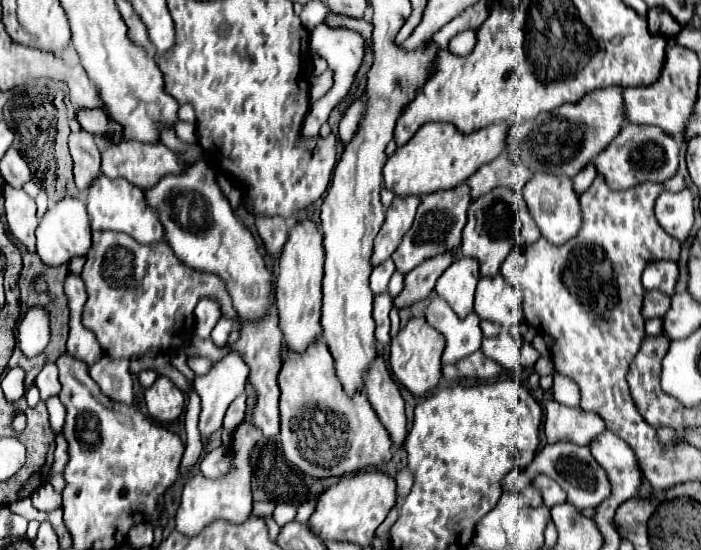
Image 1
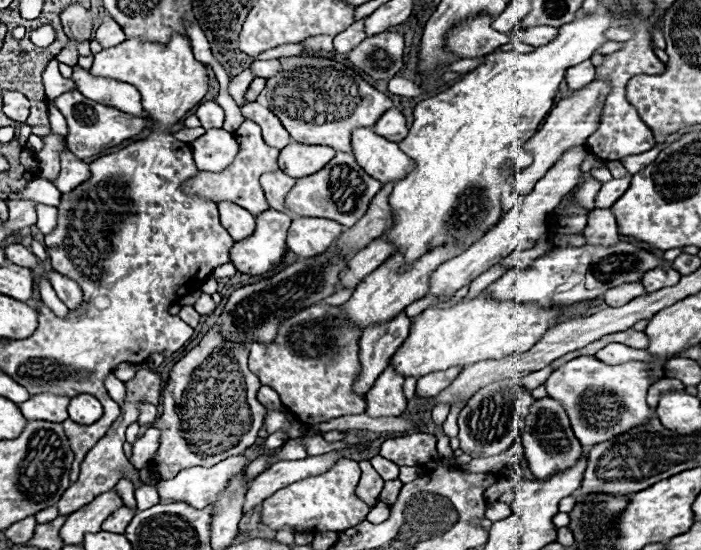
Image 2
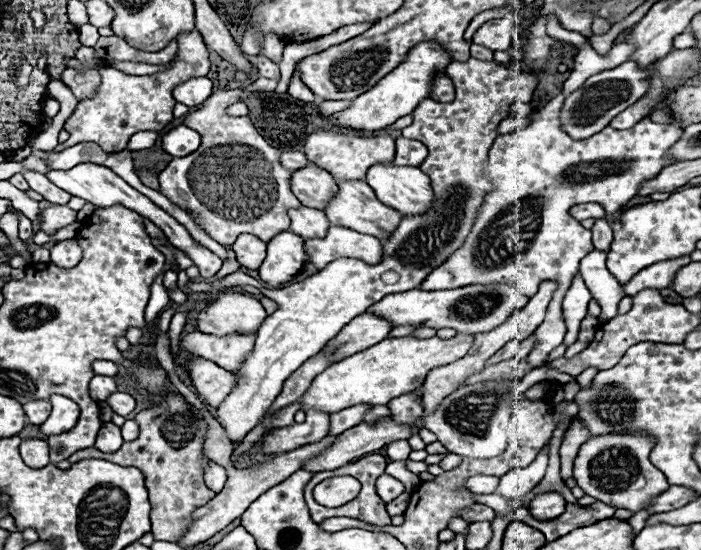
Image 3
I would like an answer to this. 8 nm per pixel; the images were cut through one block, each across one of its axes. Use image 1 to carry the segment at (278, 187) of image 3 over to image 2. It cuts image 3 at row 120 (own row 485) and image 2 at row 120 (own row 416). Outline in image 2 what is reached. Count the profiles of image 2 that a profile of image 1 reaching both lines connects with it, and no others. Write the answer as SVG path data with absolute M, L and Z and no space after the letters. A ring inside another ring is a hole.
M244 120L240 124L240 128L234 132L236 142L240 144L240 152L236 154L236 162L232 162L224 172L204 172L200 170L196 176L192 176L188 182L182 184L182 190L188 192L188 196L200 196L200 198L208 198L212 202L220 202L220 200L232 200L234 204L240 204L242 208L248 208L248 212L252 212L254 216L258 216L258 212L270 210L266 198L264 198L264 190L260 186L260 176L264 172L274 172L278 168L278 154L280 150L268 146L262 140L260 134L260 126L252 120Z

